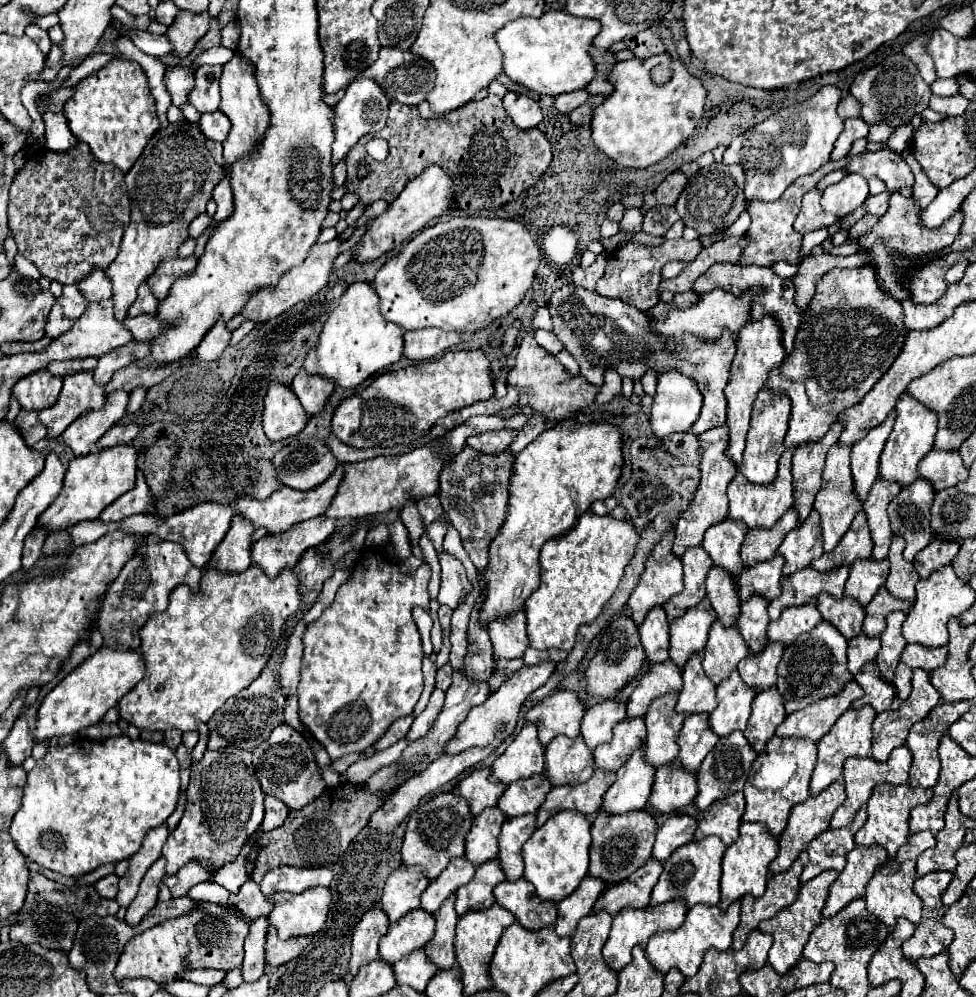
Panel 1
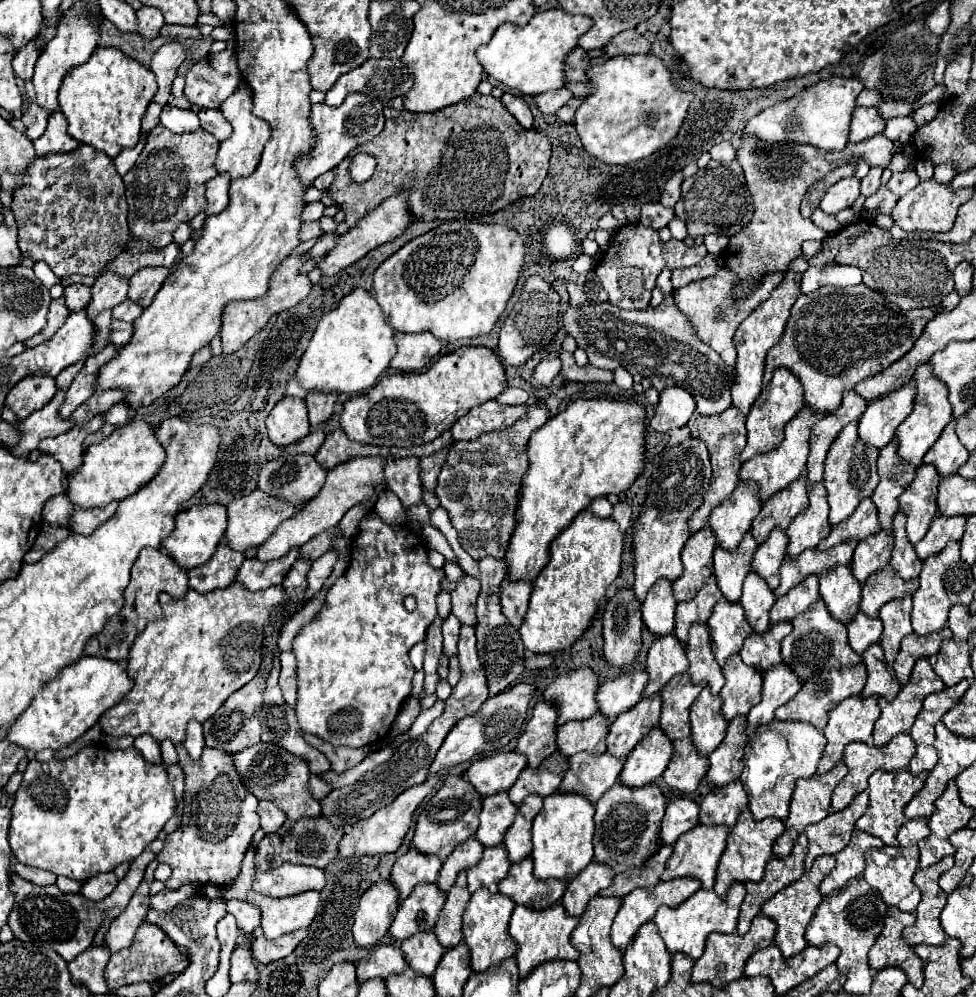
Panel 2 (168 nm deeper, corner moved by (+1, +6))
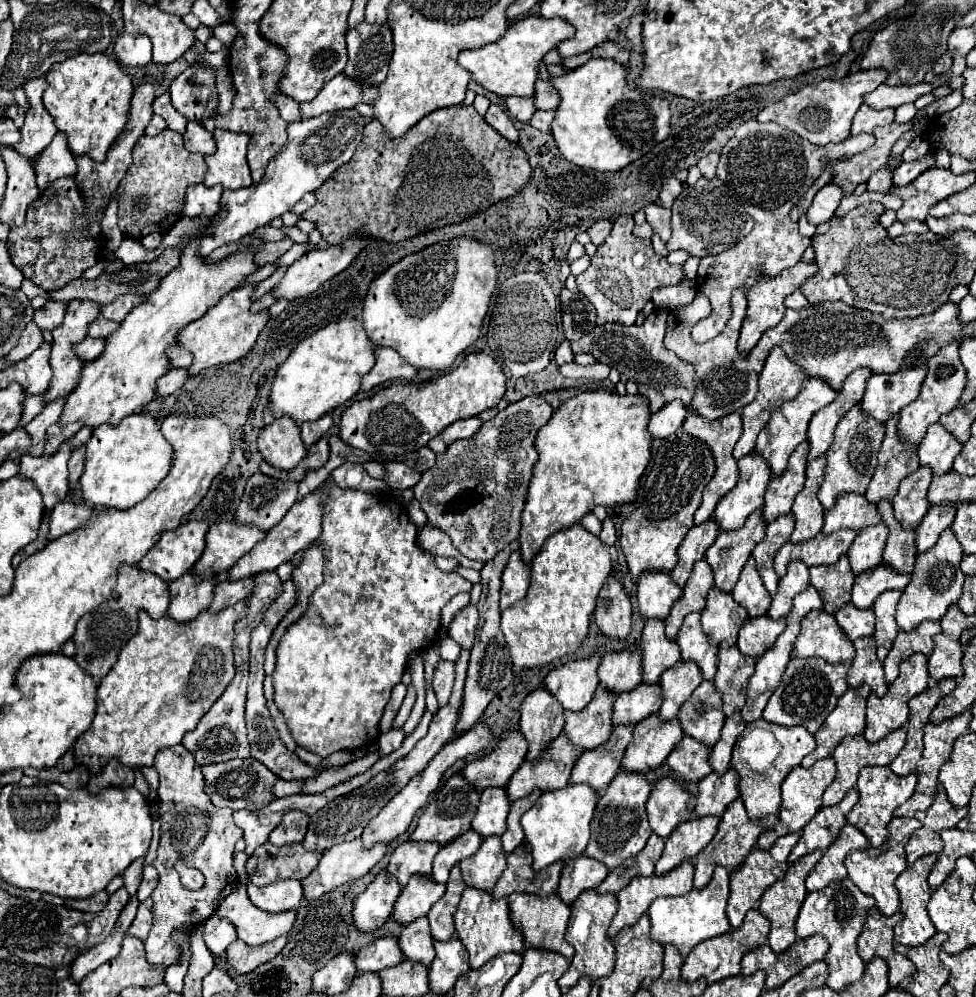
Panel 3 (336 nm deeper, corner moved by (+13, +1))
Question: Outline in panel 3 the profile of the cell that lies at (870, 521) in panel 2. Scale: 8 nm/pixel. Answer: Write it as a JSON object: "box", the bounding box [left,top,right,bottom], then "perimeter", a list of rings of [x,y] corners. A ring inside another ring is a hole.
{"box":[823,493,879,533],"perimeter":[[[841,493],[829,513],[825,513],[823,533],[833,533],[839,529],[863,529],[867,525],[879,523],[877,505],[869,503],[861,493]]]}

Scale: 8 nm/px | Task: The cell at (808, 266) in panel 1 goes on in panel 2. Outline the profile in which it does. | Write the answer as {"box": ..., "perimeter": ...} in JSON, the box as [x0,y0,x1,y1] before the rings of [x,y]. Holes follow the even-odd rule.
{"box":[731,254,807,416],"perimeter":[[[801,254],[785,272],[785,278],[783,282],[771,292],[771,296],[761,302],[753,312],[751,316],[747,316],[735,336],[733,336],[733,342],[735,342],[735,348],[737,348],[737,362],[735,362],[735,378],[733,378],[733,384],[731,384],[731,396],[733,396],[733,406],[739,408],[745,416],[749,414],[755,398],[759,396],[761,388],[763,388],[763,366],[765,366],[765,354],[769,348],[773,348],[781,336],[783,336],[783,330],[785,330],[785,324],[791,316],[791,306],[795,304],[797,296],[801,294],[799,286],[801,286],[801,278],[803,278],[803,272],[807,270],[807,256]]]}

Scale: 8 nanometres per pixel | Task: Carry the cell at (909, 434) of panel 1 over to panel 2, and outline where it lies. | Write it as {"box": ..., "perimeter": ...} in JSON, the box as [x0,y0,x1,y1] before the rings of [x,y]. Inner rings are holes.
{"box":[895,364,951,468],"perimeter":[[[921,364],[915,370],[913,384],[915,384],[913,410],[897,426],[897,430],[895,430],[895,442],[897,442],[897,456],[903,462],[907,462],[907,464],[911,464],[911,466],[917,468],[921,464],[921,458],[925,456],[925,452],[939,438],[939,432],[943,432],[943,428],[951,422],[951,404],[947,400],[947,388],[939,380],[935,380],[935,376],[931,376],[931,366],[929,364]]]}

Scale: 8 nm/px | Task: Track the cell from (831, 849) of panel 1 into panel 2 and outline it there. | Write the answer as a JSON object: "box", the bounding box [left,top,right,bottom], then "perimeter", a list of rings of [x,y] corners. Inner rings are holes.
{"box":[805,792,869,872],"perimeter":[[[861,792],[845,810],[831,812],[825,820],[805,828],[805,836],[809,840],[809,850],[805,858],[807,872],[811,870],[815,858],[825,856],[825,854],[835,856],[845,848],[855,828],[855,822],[865,814],[867,806],[869,806],[869,796],[867,792]]]}

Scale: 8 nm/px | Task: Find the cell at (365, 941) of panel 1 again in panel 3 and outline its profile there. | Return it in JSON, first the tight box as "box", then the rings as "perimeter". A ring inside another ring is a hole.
{"box":[353,871,401,931],"perimeter":[[[381,871],[369,883],[369,887],[355,899],[353,905],[355,927],[359,931],[379,929],[391,915],[399,893],[401,893],[399,881],[391,873]]]}

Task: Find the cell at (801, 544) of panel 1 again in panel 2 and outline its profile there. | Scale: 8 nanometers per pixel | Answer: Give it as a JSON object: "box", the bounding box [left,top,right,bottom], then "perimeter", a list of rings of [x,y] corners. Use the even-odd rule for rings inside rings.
{"box":[787,484,831,558],"perimeter":[[[815,484],[815,488],[809,494],[809,506],[803,514],[799,514],[787,528],[789,546],[787,546],[787,558],[797,558],[803,550],[815,548],[827,534],[831,532],[829,524],[829,508],[825,498],[823,484]]]}

